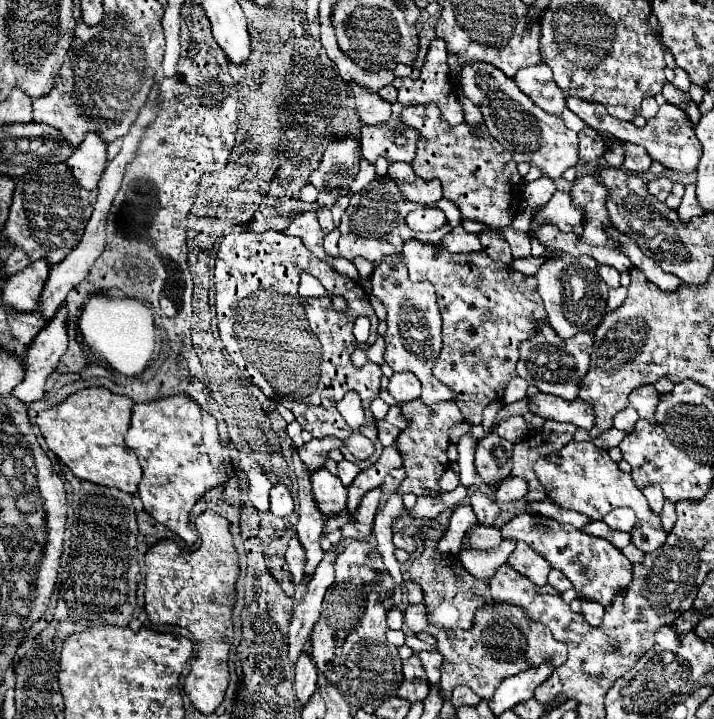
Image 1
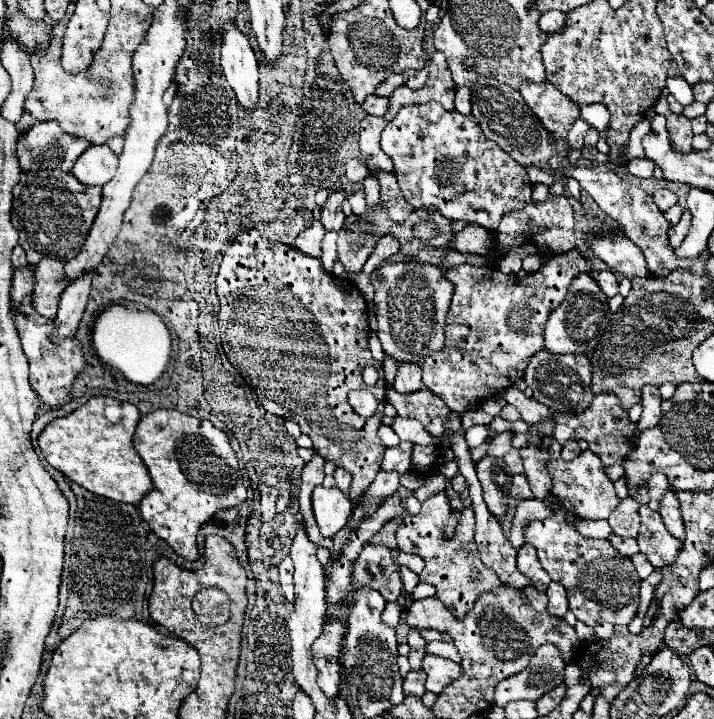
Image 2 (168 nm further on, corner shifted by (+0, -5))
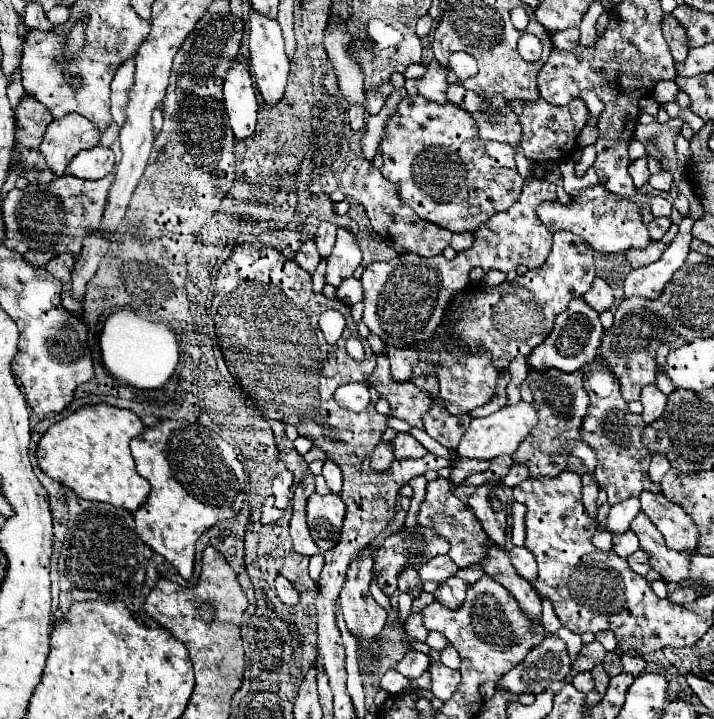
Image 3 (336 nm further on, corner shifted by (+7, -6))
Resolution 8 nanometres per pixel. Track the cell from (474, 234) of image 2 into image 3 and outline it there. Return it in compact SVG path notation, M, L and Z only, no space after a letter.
M456 232L450 240L450 246L456 250L456 252L462 252L462 250L468 250L472 248L474 244L474 234L472 232Z

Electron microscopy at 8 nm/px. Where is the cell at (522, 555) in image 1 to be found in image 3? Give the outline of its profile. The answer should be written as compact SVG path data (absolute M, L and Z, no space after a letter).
M514 546L510 550L510 560L522 578L526 578L530 584L536 582L536 560L534 560L534 554L530 550Z

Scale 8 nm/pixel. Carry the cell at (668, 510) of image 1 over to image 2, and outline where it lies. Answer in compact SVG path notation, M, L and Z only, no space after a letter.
M667 491L661 499L661 507L659 507L659 513L665 521L665 527L667 531L673 535L673 537L679 537L683 539L685 535L685 525L683 525L683 519L681 519L681 509L679 509L679 501L675 497L675 491Z

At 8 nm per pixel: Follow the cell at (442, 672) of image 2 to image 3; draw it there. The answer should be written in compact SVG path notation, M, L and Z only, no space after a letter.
M432 662L430 664L430 692L440 698L440 700L448 700L458 684L460 684L460 672L446 668L442 662Z

